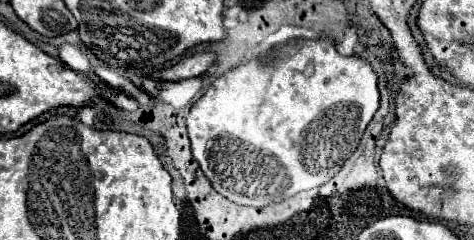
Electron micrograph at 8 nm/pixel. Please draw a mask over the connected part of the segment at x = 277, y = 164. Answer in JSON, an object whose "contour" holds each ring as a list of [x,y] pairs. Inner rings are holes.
{"contour":[[[317,36],[317,38],[297,38],[297,40],[287,40],[287,42],[279,42],[271,48],[271,58],[251,58],[245,64],[239,64],[235,68],[231,68],[229,72],[217,76],[211,86],[207,88],[207,92],[191,106],[191,112],[187,116],[187,130],[189,130],[189,140],[191,140],[191,150],[195,160],[199,162],[201,170],[205,172],[205,176],[211,180],[213,188],[223,194],[225,198],[229,198],[235,204],[245,204],[245,206],[267,206],[267,204],[275,204],[281,202],[285,198],[295,196],[297,192],[303,190],[311,190],[317,188],[325,182],[329,182],[345,164],[345,160],[355,152],[355,148],[359,146],[359,140],[363,138],[363,132],[367,128],[367,124],[371,122],[371,118],[375,116],[377,108],[379,108],[379,86],[377,86],[377,72],[373,70],[371,62],[359,56],[341,56],[337,52],[337,46],[333,42],[331,36]],[[247,150],[257,150],[261,152],[261,156],[247,156]]]}

